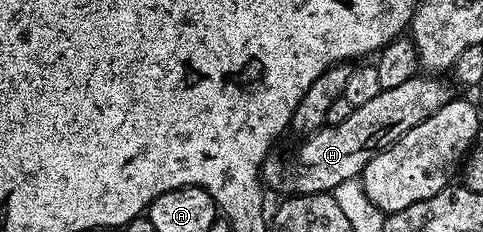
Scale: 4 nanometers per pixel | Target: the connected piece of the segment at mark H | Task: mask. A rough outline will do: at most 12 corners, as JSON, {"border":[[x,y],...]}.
{"border":[[435,75],[380,89],[265,159],[279,195],[331,193],[445,107]]}

